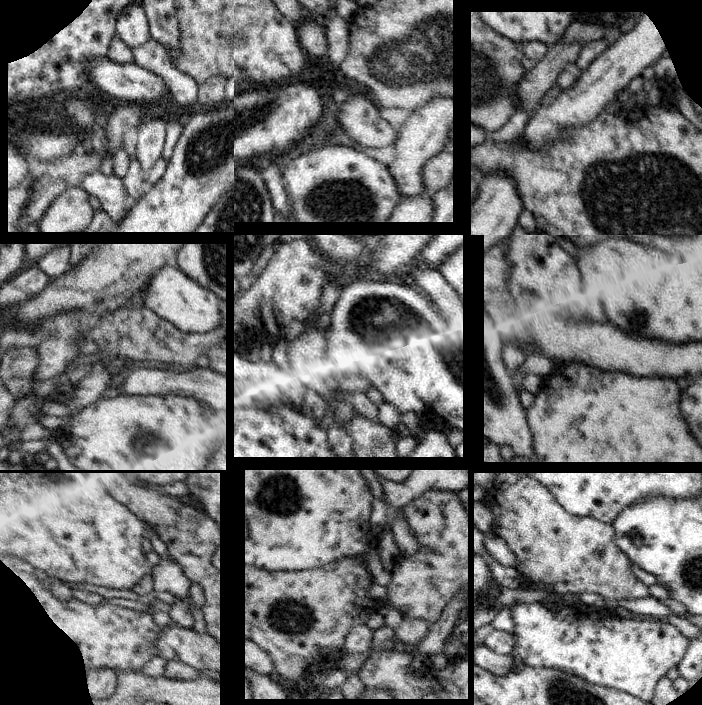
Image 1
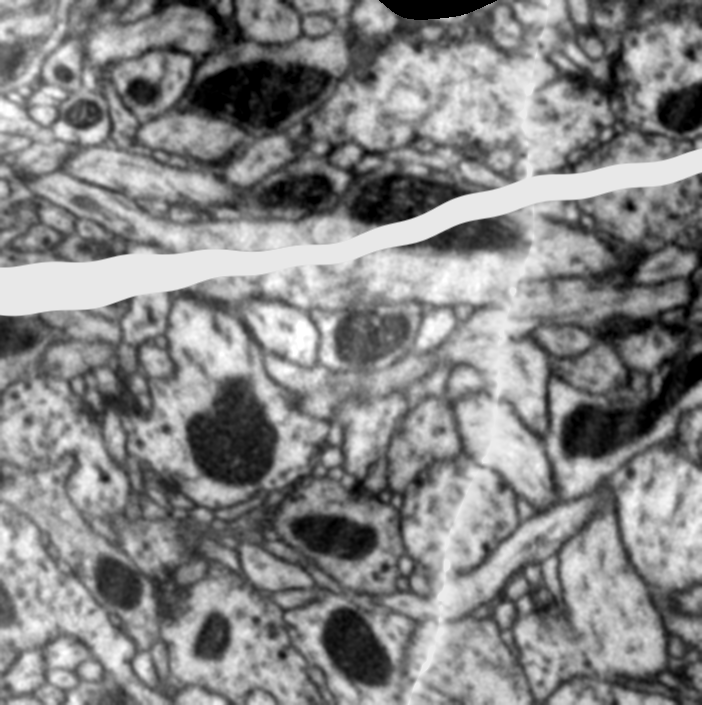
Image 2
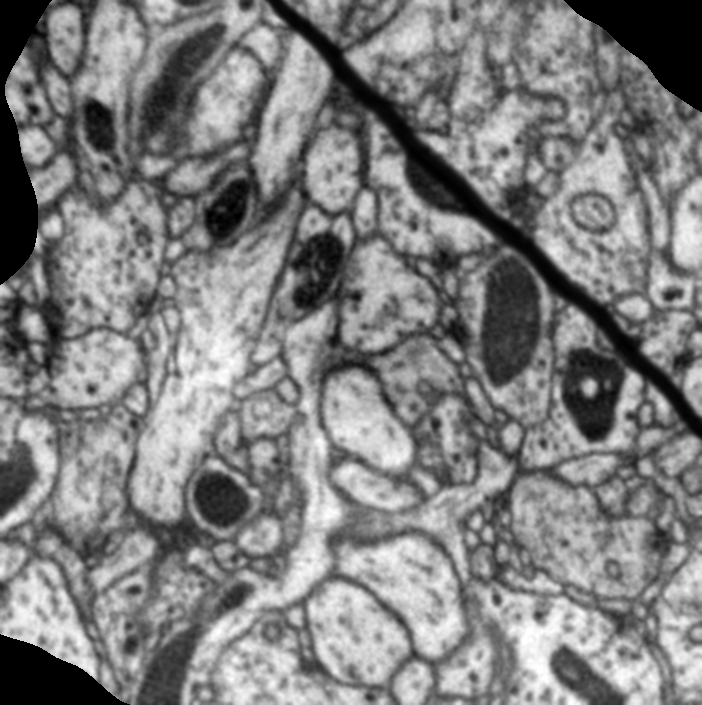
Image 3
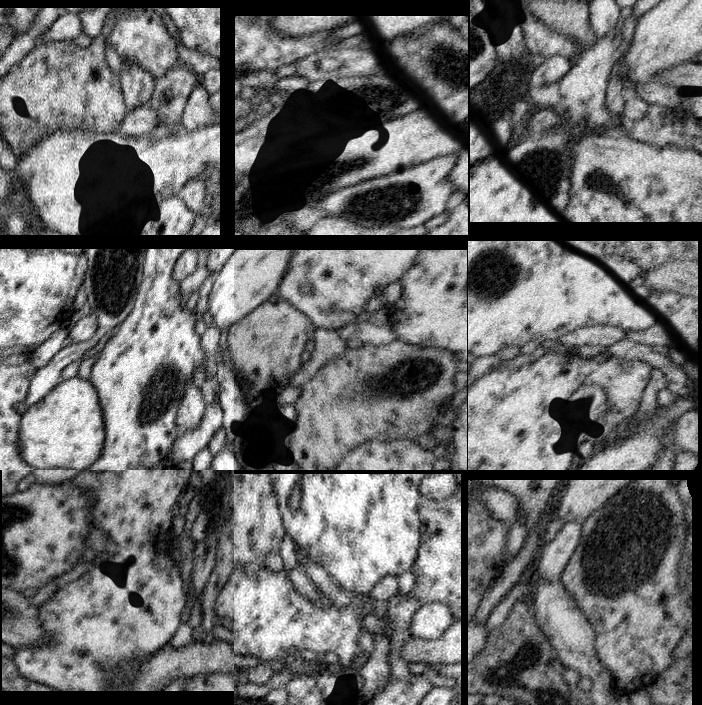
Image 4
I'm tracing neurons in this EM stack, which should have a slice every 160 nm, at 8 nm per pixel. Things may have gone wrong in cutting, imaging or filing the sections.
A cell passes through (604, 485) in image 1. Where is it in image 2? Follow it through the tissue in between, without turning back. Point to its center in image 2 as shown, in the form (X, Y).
(611, 630)

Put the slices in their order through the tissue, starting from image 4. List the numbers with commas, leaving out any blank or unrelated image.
4, 3, 2, 1

